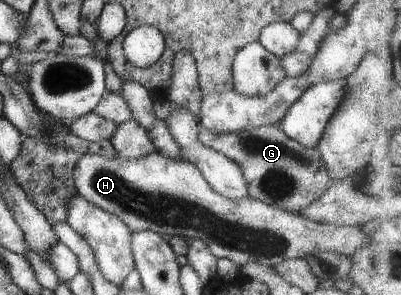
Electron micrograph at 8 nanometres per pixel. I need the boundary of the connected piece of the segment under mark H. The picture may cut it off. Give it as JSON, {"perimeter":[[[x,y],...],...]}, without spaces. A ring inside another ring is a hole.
{"perimeter":[[[156,151],[132,159],[120,158],[116,154],[109,158],[98,154],[82,154],[76,160],[71,175],[78,195],[100,210],[120,218],[132,233],[148,231],[165,238],[180,237],[187,241],[198,239],[208,246],[216,258],[231,260],[238,267],[252,262],[274,270],[284,260],[306,260],[306,256],[316,256],[322,250],[332,250],[350,258],[354,250],[371,243],[370,238],[357,226],[312,222],[301,215],[282,212],[274,206],[258,202],[250,195],[240,200],[224,198],[208,186],[192,163],[172,160]]]}

